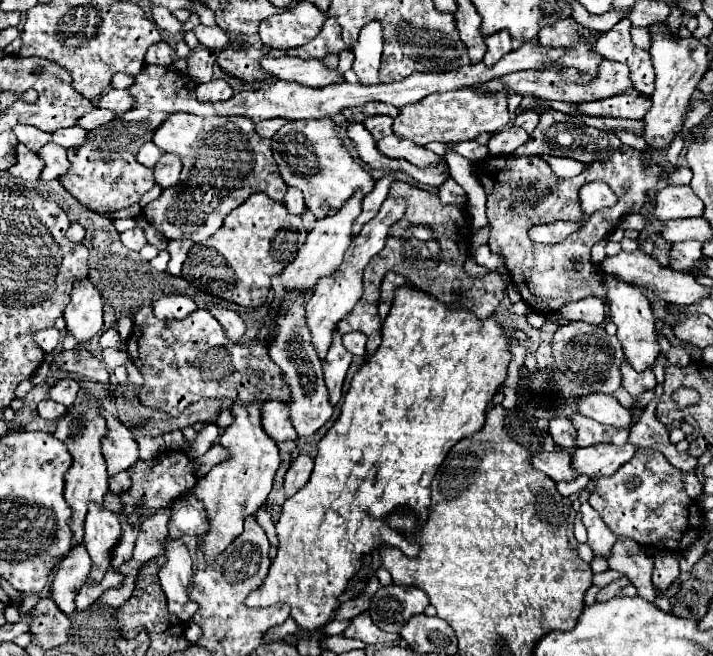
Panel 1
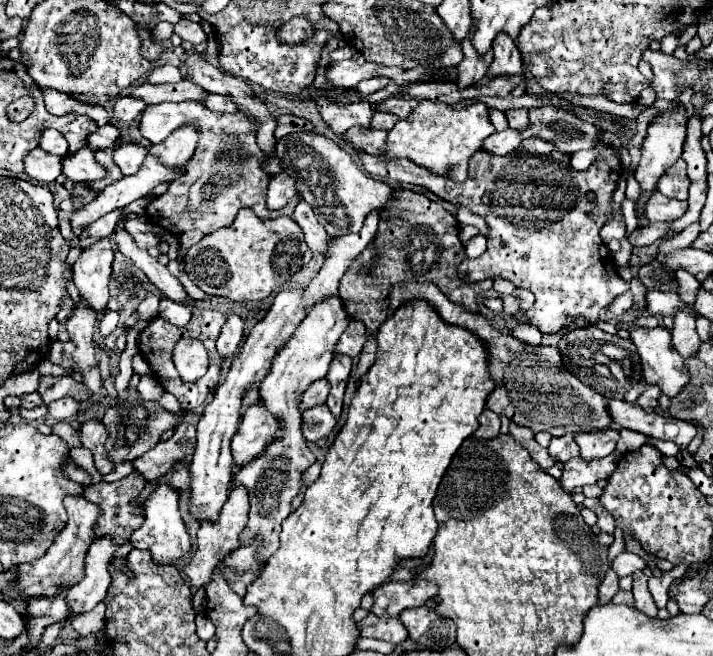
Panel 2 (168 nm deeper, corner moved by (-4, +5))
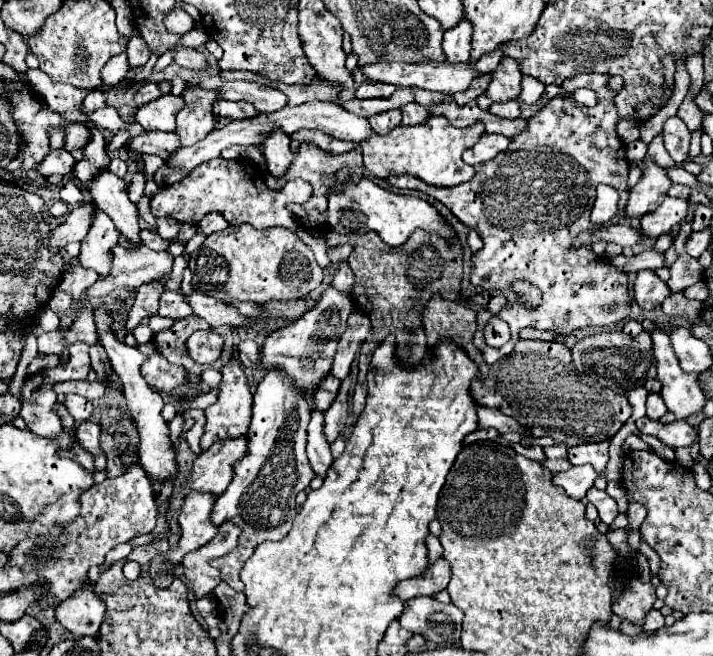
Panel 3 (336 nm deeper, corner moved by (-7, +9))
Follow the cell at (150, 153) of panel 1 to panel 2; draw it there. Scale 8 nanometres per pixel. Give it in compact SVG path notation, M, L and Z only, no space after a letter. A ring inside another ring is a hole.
M137 142L121 144L121 148L117 148L117 152L113 154L113 160L117 162L117 166L121 168L123 174L137 172L145 158L147 158L147 148Z

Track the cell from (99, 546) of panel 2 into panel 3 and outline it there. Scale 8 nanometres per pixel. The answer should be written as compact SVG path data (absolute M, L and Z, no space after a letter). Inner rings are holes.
M86 584L78 590L72 600L60 604L56 612L56 620L74 636L96 636L102 618L104 618L104 602L94 594L94 588Z

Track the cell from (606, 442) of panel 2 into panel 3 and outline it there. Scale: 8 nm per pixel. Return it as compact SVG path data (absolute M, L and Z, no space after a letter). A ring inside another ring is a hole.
M604 440L600 444L580 444L576 448L568 448L568 462L572 466L590 464L600 474L604 472L606 462L608 462L608 444L610 442Z

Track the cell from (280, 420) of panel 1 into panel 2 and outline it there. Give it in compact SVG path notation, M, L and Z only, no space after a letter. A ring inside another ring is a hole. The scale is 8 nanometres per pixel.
M261 400L251 404L241 418L241 426L237 434L231 440L233 464L239 468L243 462L261 454L267 446L271 446L283 434L285 434L283 422L277 420L269 412L269 408L261 404Z

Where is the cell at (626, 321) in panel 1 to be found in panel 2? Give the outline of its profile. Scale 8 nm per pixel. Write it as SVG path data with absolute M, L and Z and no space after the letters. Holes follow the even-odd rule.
M631 326L631 342L641 358L643 378L657 384L669 398L673 398L687 382L689 372L683 358L671 346L671 334L659 328Z

